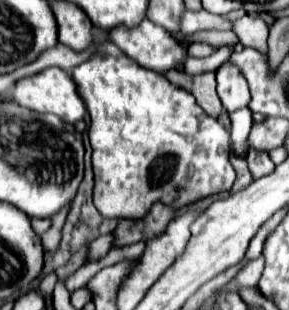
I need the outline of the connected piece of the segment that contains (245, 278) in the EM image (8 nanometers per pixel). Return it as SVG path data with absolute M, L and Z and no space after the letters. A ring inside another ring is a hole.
M260 256L260 258L252 260L252 262L248 262L246 268L242 268L240 274L238 274L236 278L232 278L224 288L230 290L230 292L238 292L238 290L244 288L244 286L256 286L258 280L260 280L262 268L264 268L264 260L262 260L262 256Z

